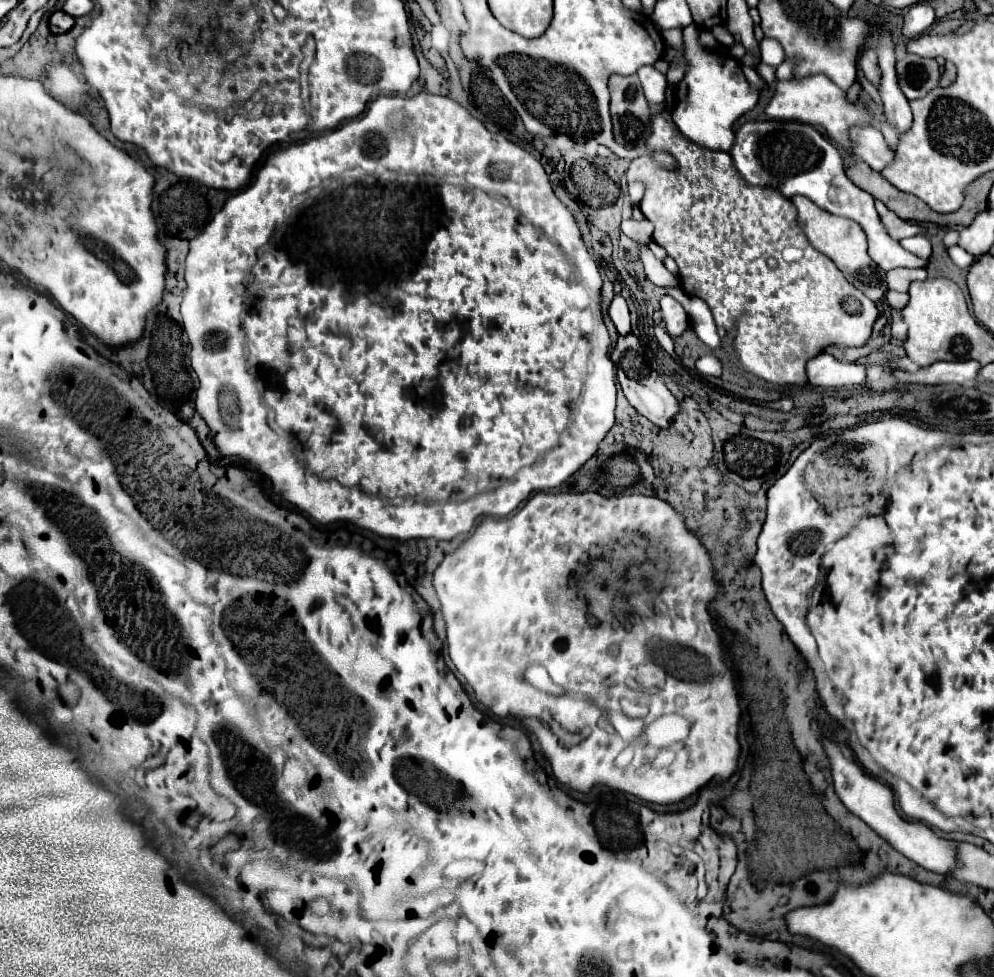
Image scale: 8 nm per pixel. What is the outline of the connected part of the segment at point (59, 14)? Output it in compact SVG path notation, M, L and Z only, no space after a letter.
M54 11L50 17L50 31L52 33L66 33L74 25L74 17L66 15L64 11Z

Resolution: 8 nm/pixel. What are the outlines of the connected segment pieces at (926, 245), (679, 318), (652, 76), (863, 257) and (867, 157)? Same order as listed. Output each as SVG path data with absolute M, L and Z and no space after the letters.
M916 235L916 237L902 239L900 245L902 245L904 249L908 249L910 253L926 259L926 261L932 257L932 245L930 245L930 241L928 241L924 235Z
M664 295L662 297L662 317L664 317L664 323L666 323L666 331L672 335L672 337L678 337L682 335L688 327L690 327L690 319L688 319L688 313L684 311L684 307L670 295Z
M646 65L638 69L638 77L644 87L644 95L650 103L662 103L666 91L666 75L660 73L656 67Z
M796 195L792 197L792 201L796 203L798 207L798 223L800 227L804 229L806 237L810 239L810 243L822 251L824 255L828 255L836 265L838 269L844 273L844 277L856 287L860 289L868 299L872 301L880 301L886 291L888 291L888 285L886 285L886 271L882 271L868 255L868 243L866 243L866 233L862 231L862 227L858 227L858 223L850 221L850 219L844 219L844 217L836 217L836 215L830 215L828 211L820 209L816 203L812 203L810 199L802 197L802 195Z
M854 127L850 131L854 141L854 157L866 161L874 171L882 171L894 161L896 151L888 147L884 135L876 127Z

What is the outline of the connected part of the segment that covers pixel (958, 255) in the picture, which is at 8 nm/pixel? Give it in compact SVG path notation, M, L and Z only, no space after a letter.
M956 245L956 247L950 247L948 253L950 253L950 259L952 259L958 267L962 267L962 269L970 267L972 261L974 261L974 255L968 253L964 247L958 247L958 245Z

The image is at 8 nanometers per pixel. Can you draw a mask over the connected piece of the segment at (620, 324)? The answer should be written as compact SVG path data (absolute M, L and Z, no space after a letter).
M618 293L614 295L614 299L612 299L612 303L610 303L610 309L608 309L608 315L610 315L610 319L614 321L618 333L622 333L622 335L630 333L628 303L626 303L626 299L624 299L622 295L618 295Z

